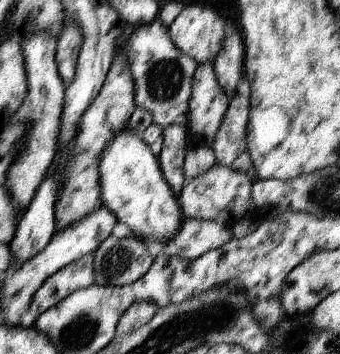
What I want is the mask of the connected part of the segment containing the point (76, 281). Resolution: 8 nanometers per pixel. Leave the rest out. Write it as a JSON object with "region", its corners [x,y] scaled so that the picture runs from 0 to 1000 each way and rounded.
{"region":[[[262,715],[147,780],[132,805],[100,831],[85,876],[65,893],[65,921],[100,927],[100,910],[112,907],[129,881],[191,847],[224,819],[274,805],[279,799],[274,732],[274,718]]]}

